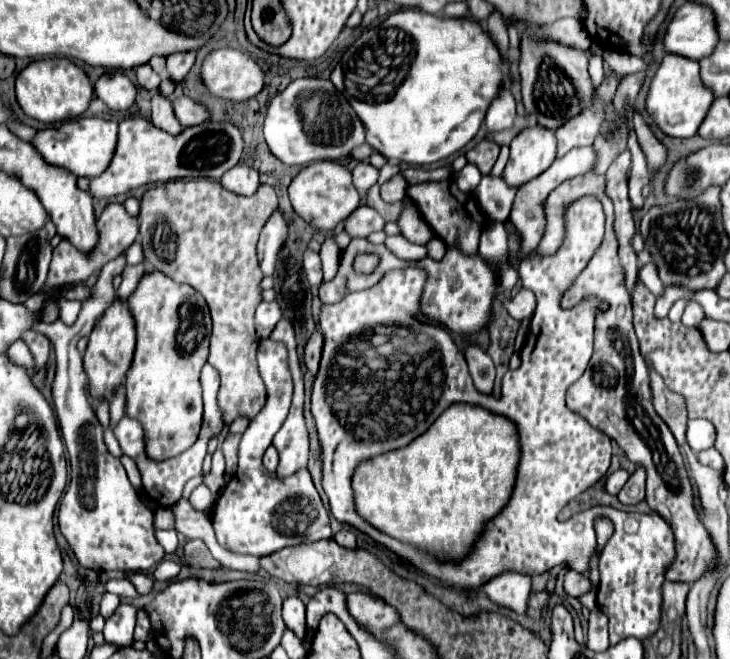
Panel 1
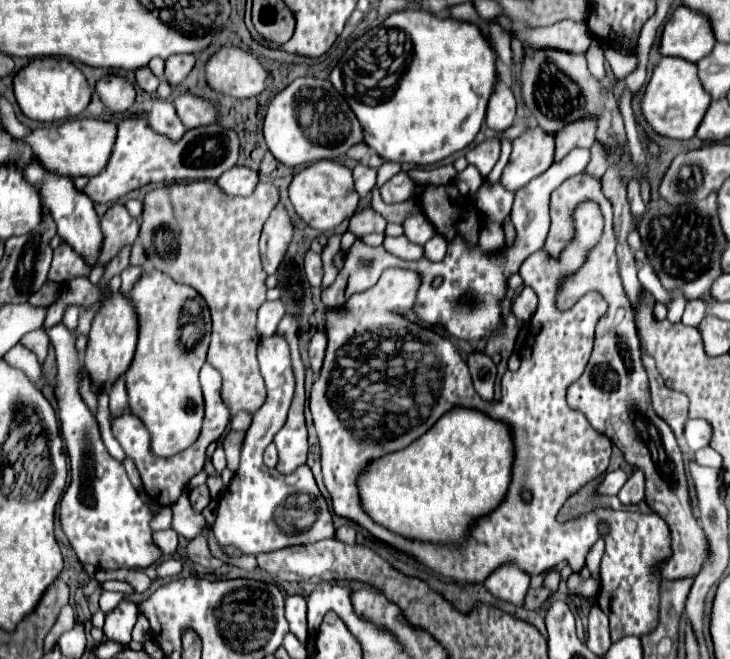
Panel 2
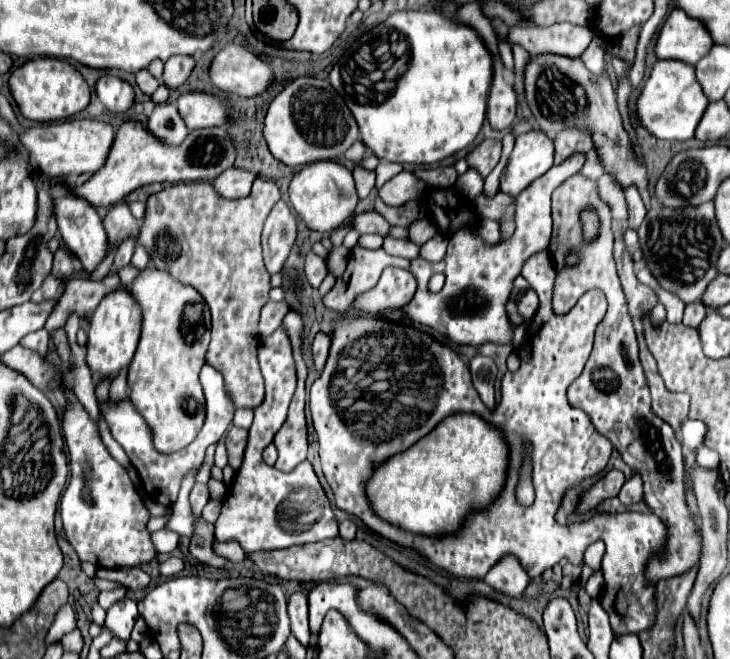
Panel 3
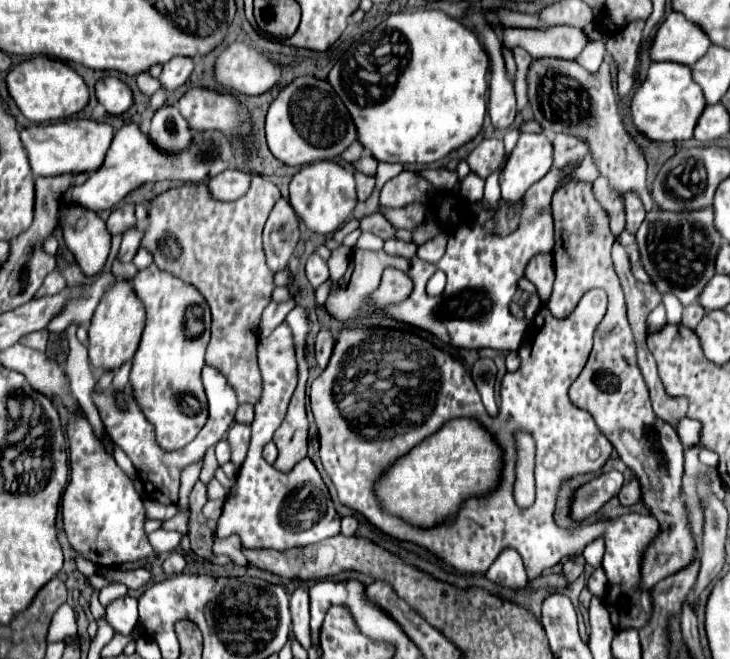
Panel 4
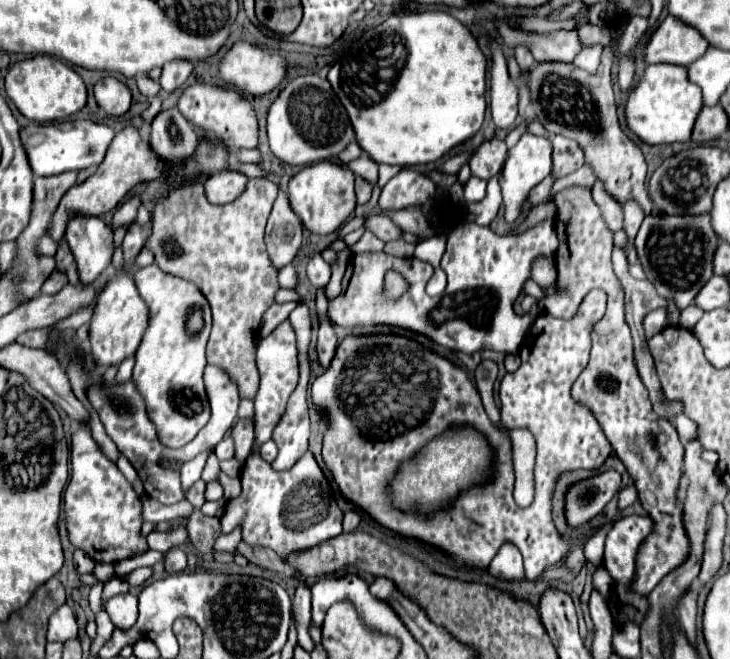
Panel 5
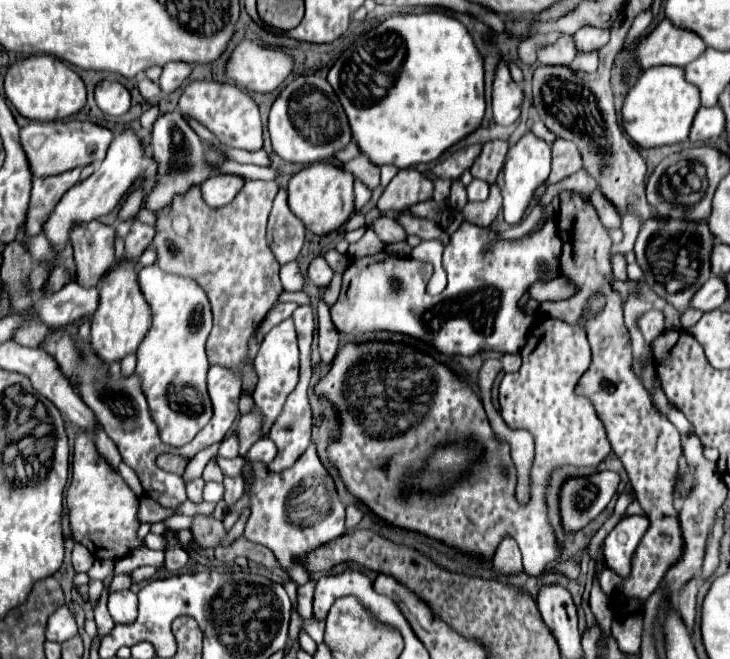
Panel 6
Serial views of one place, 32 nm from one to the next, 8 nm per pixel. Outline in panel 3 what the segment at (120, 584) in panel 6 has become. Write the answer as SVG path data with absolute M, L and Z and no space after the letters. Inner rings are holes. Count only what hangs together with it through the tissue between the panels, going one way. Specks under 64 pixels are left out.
M112 588L112 590L102 590L98 596L98 602L102 608L110 608L114 602L122 600L126 596L126 588Z

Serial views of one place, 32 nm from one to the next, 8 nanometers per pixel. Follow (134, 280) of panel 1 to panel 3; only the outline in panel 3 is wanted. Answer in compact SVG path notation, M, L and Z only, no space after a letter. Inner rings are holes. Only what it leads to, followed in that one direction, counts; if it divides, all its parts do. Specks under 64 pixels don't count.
M129 264L125 266L124 268L118 270L117 274L119 275L121 279L121 283L123 286L126 286L126 288L130 289L132 282L136 278L136 276L139 274L139 270L137 270L136 267Z

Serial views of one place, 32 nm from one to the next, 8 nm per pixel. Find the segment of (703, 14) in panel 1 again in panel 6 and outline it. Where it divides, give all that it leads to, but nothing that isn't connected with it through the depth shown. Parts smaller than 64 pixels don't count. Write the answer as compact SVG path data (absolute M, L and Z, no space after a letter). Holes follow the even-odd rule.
M662 20L646 38L640 38L634 44L634 62L640 70L652 66L684 66L696 60L704 52L700 36L674 28L668 20Z

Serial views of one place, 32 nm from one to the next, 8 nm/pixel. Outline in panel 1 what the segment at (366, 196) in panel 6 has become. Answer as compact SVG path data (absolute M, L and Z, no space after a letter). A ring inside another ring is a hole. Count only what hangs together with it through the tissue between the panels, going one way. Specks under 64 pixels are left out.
M360 162L360 164L352 170L352 174L354 174L354 186L356 186L356 190L358 190L360 196L366 196L366 192L368 192L368 190L376 184L376 180L378 180L378 170L376 170L374 166L366 164L366 162Z

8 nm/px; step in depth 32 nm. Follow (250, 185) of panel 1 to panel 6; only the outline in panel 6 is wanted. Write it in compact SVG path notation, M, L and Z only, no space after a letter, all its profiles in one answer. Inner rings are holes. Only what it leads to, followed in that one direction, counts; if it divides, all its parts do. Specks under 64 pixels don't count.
M224 174L224 176L212 176L208 178L202 186L202 198L210 208L220 208L228 202L232 202L232 198L236 196L236 192L240 192L240 188L244 186L244 178L240 176L232 176L232 174Z

